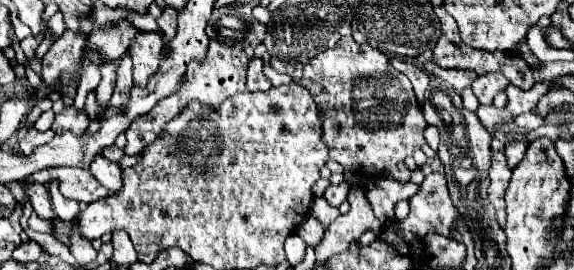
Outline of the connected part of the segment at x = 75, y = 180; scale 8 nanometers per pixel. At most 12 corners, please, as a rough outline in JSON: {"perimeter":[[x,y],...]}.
{"perimeter":[[52,167],[26,181],[58,181],[62,195],[92,203],[112,195],[86,169]]}

